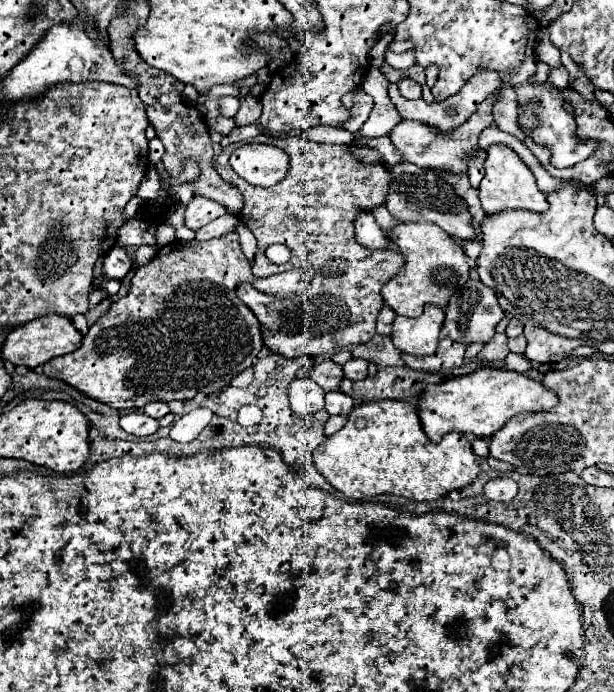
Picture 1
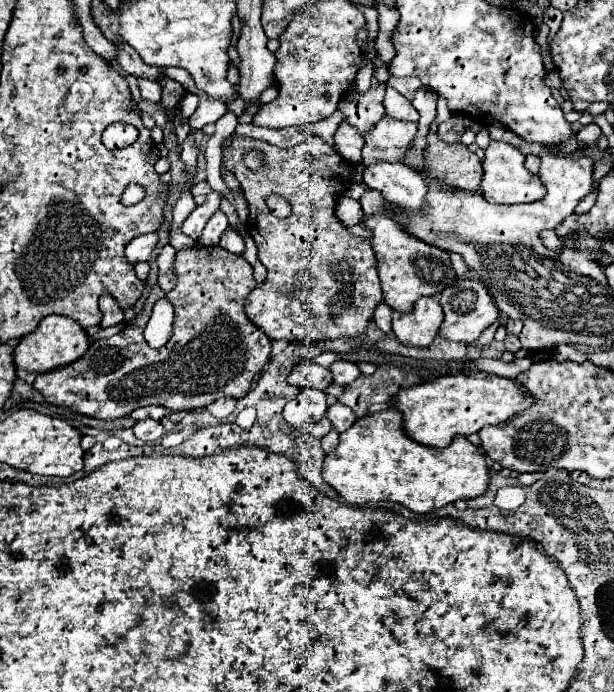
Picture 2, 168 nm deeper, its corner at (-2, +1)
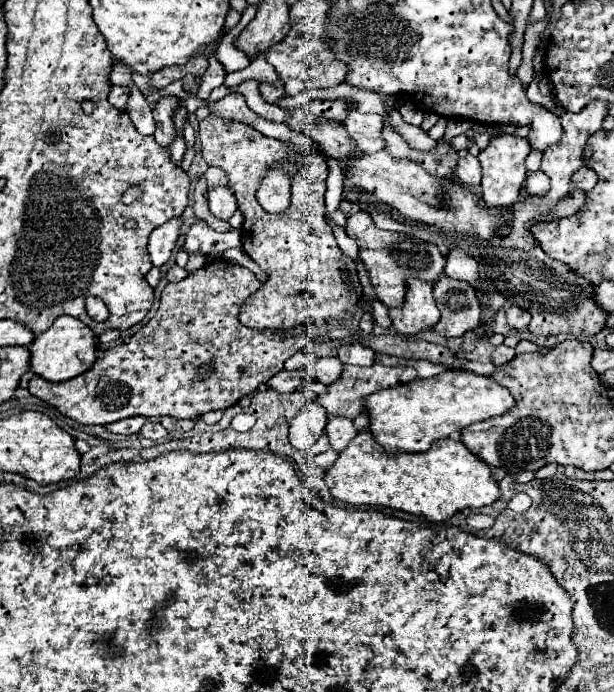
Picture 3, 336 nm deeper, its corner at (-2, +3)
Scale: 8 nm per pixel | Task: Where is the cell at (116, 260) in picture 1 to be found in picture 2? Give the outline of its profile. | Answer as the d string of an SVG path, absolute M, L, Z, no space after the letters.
M153 233L135 237L125 247L125 259L127 259L127 263L133 265L133 263L139 263L139 261L147 261L149 257L153 257L153 247L155 247L155 235Z

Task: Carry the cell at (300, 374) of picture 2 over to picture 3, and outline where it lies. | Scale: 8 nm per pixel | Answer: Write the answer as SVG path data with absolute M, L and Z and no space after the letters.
M283 369L281 373L277 373L275 377L271 377L267 381L267 387L277 393L291 393L297 389L297 385L301 385L301 381L309 381L309 379L313 379L313 377L307 375L303 369L299 369L299 371L285 371Z

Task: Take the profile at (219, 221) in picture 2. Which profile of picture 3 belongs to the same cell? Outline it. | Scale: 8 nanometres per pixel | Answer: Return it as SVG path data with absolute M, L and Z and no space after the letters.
M213 187L207 191L209 209L217 219L231 219L237 211L237 199L229 187Z

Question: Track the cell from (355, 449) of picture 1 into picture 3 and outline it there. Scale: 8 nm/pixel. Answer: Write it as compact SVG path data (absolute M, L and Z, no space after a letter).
M367 429L359 431L357 437L349 443L349 447L339 453L335 465L325 473L325 485L337 501L345 501L349 505L391 507L411 515L421 515L431 523L443 523L463 509L479 509L501 499L501 489L493 479L489 465L485 465L479 457L473 457L461 441L447 437L441 439L439 447L431 447L425 453L401 453L391 457L385 453L385 449L381 449L381 445L377 445L377 441Z

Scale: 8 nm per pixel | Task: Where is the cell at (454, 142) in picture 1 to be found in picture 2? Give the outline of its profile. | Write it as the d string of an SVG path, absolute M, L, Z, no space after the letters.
M383 117L365 137L363 163L367 165L375 161L387 161L387 163L403 161L413 145L415 135L417 135L417 123Z

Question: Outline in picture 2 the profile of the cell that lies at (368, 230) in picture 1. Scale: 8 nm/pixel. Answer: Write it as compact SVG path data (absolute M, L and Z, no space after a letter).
M341 197L341 199L337 201L337 217L339 217L347 227L359 225L361 219L363 219L361 203L359 203L357 199L351 199L351 197Z

